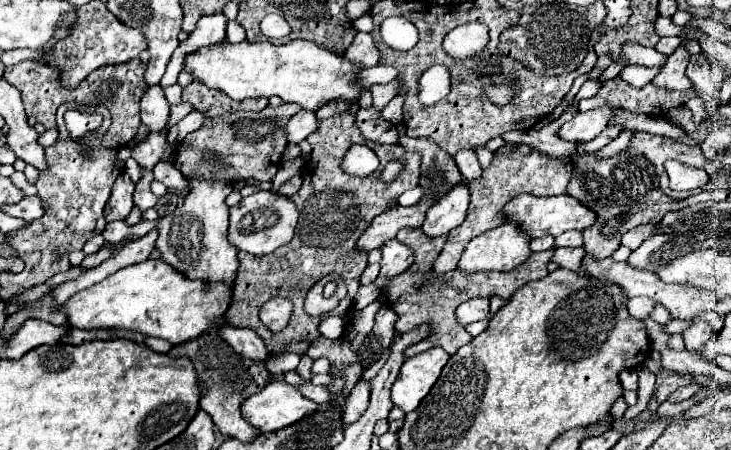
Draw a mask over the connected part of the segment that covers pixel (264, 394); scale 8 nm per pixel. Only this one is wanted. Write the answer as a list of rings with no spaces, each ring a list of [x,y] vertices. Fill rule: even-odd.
[[[284,380],[270,382],[262,392],[248,398],[242,406],[244,418],[262,432],[276,432],[304,416],[314,414],[318,404],[304,398],[302,392]]]

